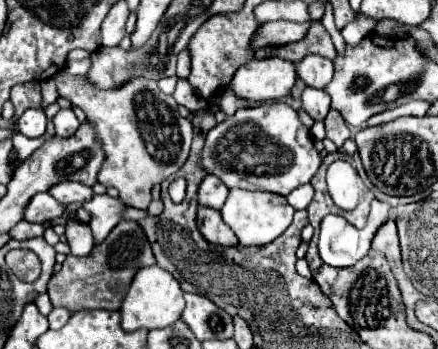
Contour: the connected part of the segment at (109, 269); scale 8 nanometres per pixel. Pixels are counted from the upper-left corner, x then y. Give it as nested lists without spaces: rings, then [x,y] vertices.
[[[122,220],[118,226],[112,228],[108,238],[94,246],[90,256],[72,256],[62,264],[62,270],[52,276],[48,282],[48,296],[52,306],[62,306],[70,312],[82,310],[82,308],[106,308],[106,310],[118,310],[128,286],[132,284],[132,278],[136,276],[138,268],[156,264],[152,246],[142,234],[142,228],[134,220]]]

